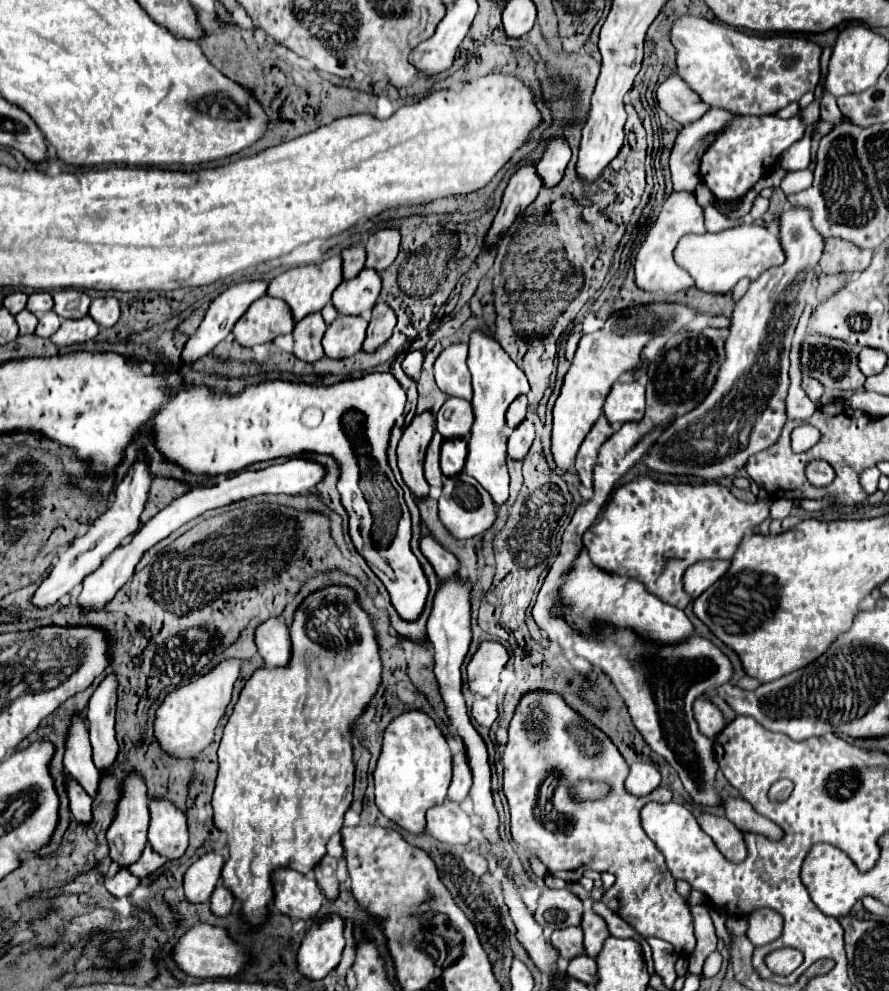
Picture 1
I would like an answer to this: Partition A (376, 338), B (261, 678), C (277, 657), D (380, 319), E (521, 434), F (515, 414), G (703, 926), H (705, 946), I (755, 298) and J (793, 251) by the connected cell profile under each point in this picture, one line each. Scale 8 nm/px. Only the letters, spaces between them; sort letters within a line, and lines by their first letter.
A D
B
C
E
F
G H
I J

